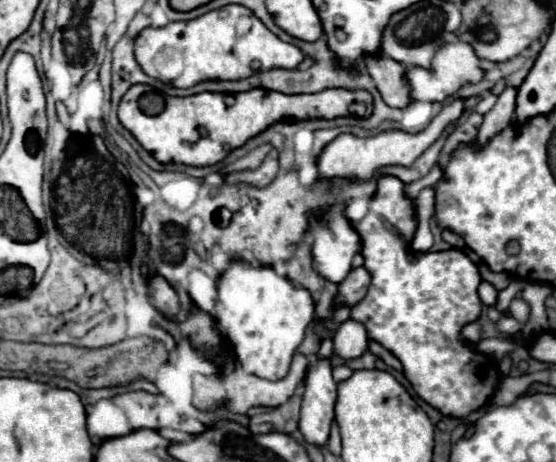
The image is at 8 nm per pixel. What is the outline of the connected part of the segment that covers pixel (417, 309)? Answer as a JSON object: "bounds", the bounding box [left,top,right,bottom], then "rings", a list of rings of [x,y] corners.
{"bounds":[351,177,501,417],"rings":[[[381,177],[379,189],[371,199],[369,211],[361,221],[353,221],[353,227],[361,235],[361,253],[365,257],[365,267],[371,273],[371,285],[363,301],[351,309],[351,319],[357,319],[365,325],[369,339],[379,341],[387,351],[391,351],[403,365],[407,381],[413,385],[415,393],[447,417],[467,417],[473,411],[487,405],[495,389],[499,387],[501,373],[497,361],[493,363],[489,355],[471,349],[463,339],[461,329],[481,317],[483,303],[479,299],[477,287],[481,275],[477,265],[459,249],[449,251],[427,251],[415,253],[409,249],[409,243],[397,231],[411,231],[411,219],[415,217],[413,205],[403,197],[405,185],[395,177]]]}

